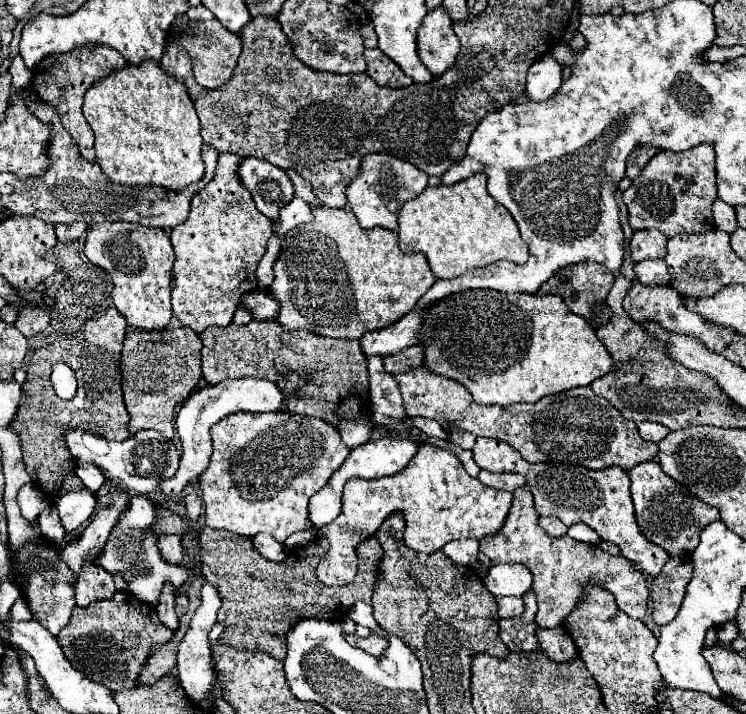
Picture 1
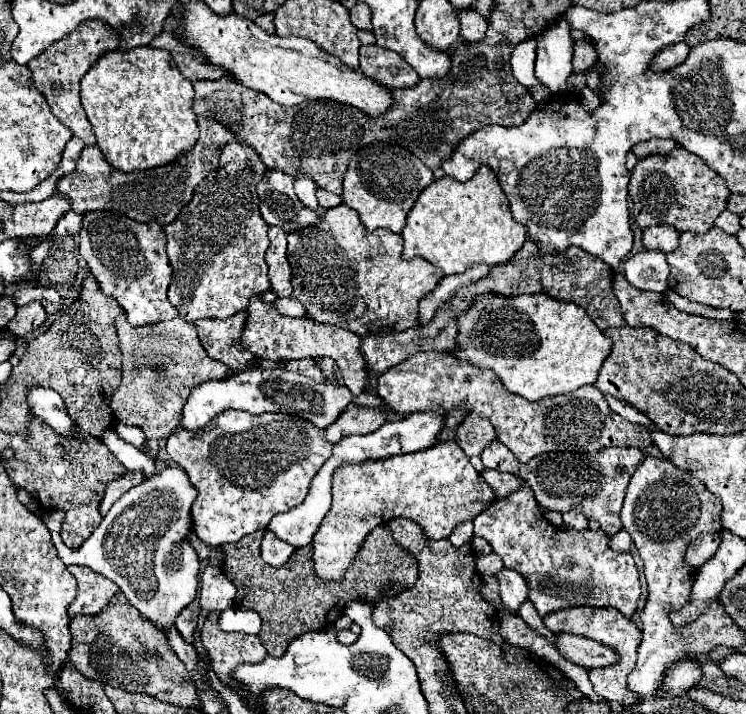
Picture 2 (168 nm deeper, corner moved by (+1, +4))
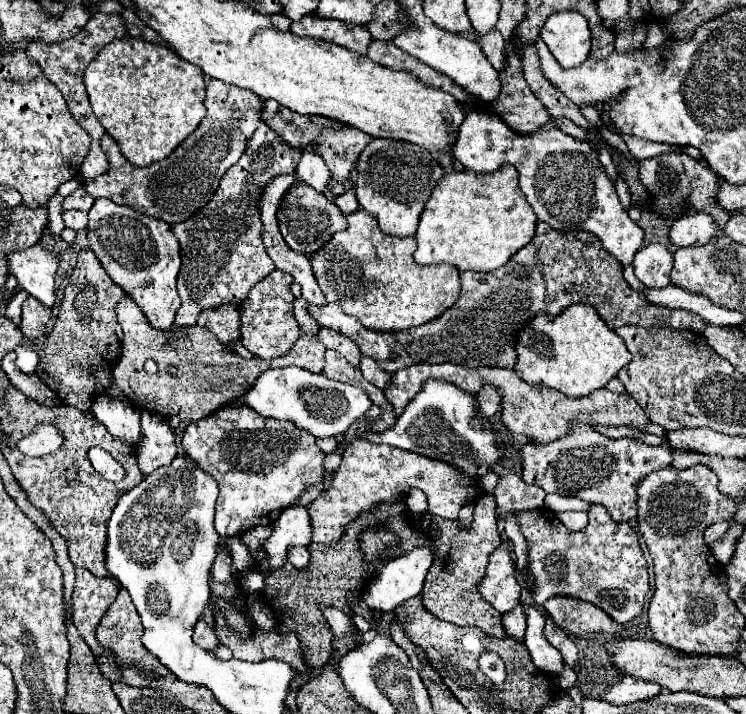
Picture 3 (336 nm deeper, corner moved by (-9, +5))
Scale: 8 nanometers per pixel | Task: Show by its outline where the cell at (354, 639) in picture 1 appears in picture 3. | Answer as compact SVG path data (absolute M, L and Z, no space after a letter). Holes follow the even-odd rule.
M322 607L322 613L324 613L324 617L326 617L326 621L328 621L328 625L330 625L330 629L332 629L332 633L336 637L344 637L344 635L348 635L352 631L354 625L352 625L350 617L346 613L342 613L340 609Z

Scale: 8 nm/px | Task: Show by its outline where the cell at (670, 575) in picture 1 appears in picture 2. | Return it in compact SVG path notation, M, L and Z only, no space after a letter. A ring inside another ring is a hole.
M702 534L700 538L692 540L686 554L684 554L684 562L688 568L700 568L716 550L718 550L720 538L718 534Z

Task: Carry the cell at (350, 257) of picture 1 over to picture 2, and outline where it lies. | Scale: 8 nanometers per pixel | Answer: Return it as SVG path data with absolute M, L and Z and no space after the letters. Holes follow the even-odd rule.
M346 204L324 210L318 224L306 226L306 230L290 232L286 256L292 266L292 298L306 306L308 318L314 322L340 326L358 334L360 338L368 334L404 332L412 326L418 326L418 300L434 290L434 286L444 276L442 270L424 258L404 260L400 234L386 228L378 228L370 234L362 226L358 214Z

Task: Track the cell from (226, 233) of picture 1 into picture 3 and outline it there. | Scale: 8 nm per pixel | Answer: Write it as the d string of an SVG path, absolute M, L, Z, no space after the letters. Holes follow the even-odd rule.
M260 125L248 141L240 161L222 177L220 189L216 189L210 203L194 213L188 221L172 225L172 231L180 241L182 255L182 267L178 275L182 307L176 313L172 331L196 325L202 309L218 307L222 303L242 303L248 297L252 285L274 271L274 263L266 255L260 239L262 223L258 199L272 177L280 173L294 173L298 159L298 149L286 145L286 141L268 125Z

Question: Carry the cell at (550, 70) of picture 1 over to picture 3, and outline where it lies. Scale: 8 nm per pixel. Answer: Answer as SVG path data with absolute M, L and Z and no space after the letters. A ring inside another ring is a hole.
M560 11L548 17L542 25L540 39L564 69L582 65L590 53L588 21L576 11Z

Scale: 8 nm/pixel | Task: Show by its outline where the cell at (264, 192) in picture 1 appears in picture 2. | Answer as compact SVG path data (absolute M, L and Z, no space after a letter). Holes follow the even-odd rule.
M266 170L262 182L258 182L260 214L270 226L280 226L286 232L300 230L308 224L316 224L320 214L300 204L294 194L294 178L280 170Z

